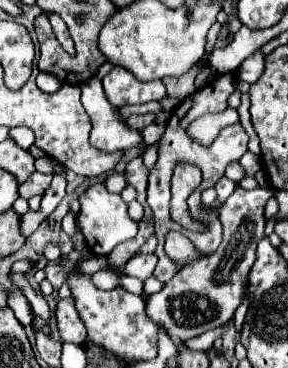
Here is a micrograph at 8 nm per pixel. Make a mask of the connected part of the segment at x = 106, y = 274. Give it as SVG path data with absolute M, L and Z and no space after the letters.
M100 270L92 276L92 282L96 288L100 290L112 290L118 286L120 282L120 274L118 272L112 272L112 270Z

